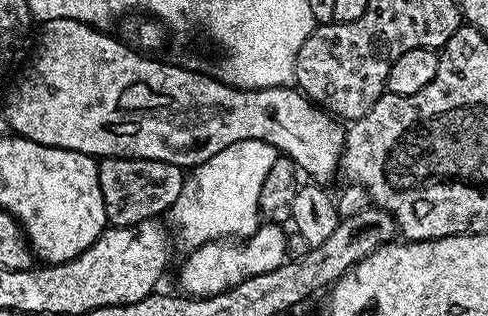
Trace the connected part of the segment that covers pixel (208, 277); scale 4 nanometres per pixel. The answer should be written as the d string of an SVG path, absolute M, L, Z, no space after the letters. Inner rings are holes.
M266 223L248 239L241 241L219 241L195 247L189 252L186 264L178 275L181 294L196 299L207 299L224 293L244 280L256 277L260 273L272 273L280 265L288 262L286 253L287 232L279 224Z

